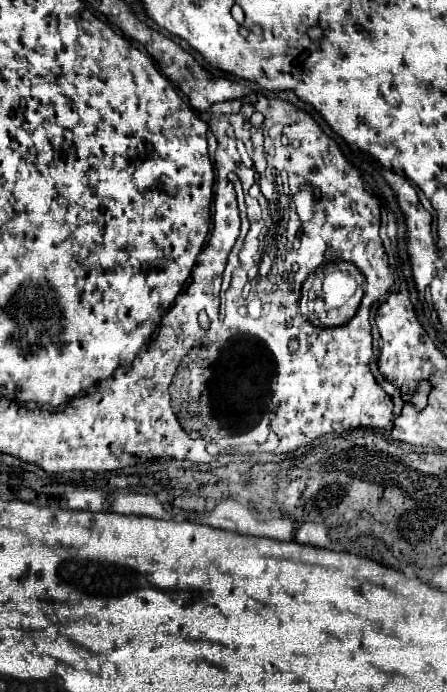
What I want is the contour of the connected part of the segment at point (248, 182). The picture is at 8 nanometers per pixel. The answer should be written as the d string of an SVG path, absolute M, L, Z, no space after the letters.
M240 164L240 181L242 183L245 197L246 193L249 193L249 189L255 182L254 174L255 174L254 170L249 169L244 165Z

